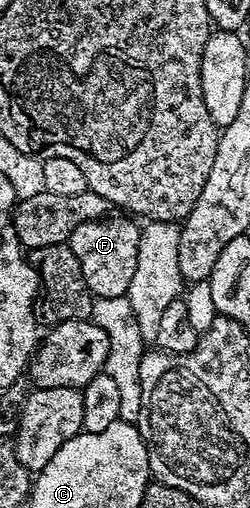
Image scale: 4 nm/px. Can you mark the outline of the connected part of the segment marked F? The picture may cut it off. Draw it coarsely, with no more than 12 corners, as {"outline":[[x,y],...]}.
{"outline":[[113,214],[67,242],[94,297],[124,296],[142,225]]}

